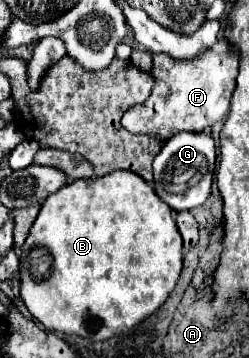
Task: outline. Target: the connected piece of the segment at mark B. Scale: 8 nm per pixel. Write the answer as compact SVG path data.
M117 170L103 178L73 180L41 204L41 212L23 244L19 264L21 298L43 328L103 342L157 312L177 286L181 270L183 240L171 208L141 176Z

